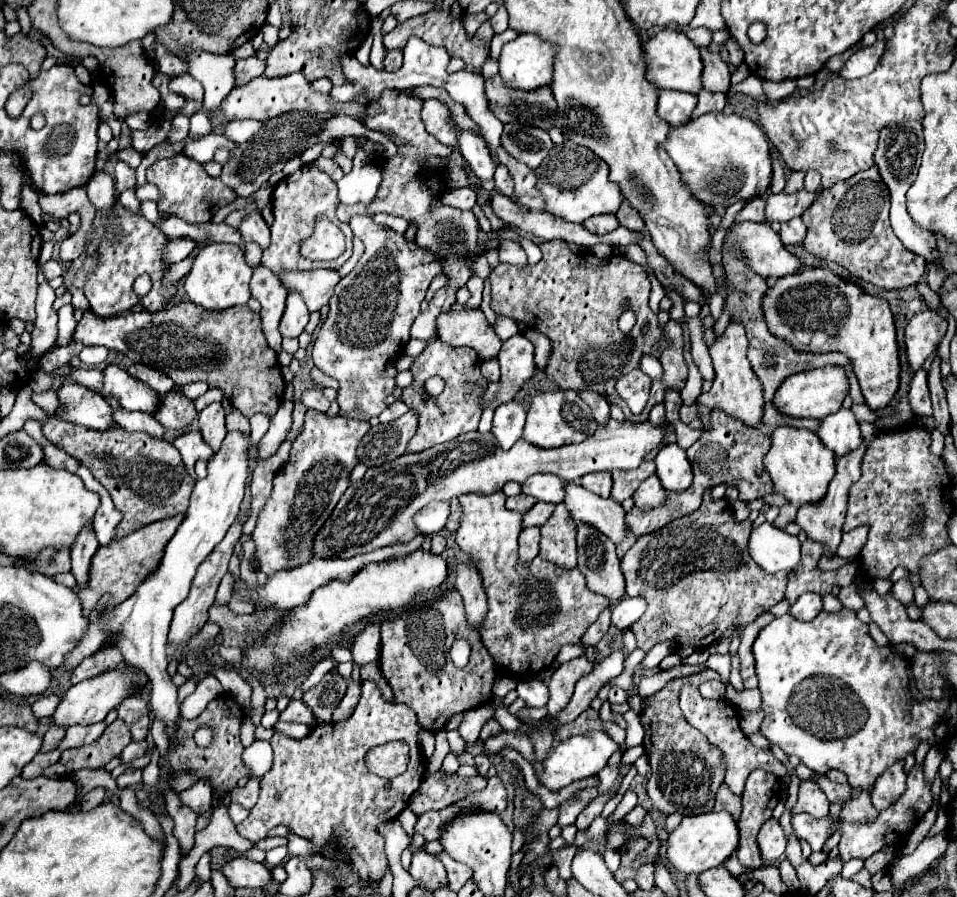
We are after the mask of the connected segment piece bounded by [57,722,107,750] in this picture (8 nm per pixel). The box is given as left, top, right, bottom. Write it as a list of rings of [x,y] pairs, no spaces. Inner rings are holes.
[[[99,722],[99,724],[89,724],[89,726],[69,726],[63,740],[59,742],[57,750],[67,750],[67,748],[77,748],[77,746],[85,746],[85,744],[91,744],[95,738],[99,738],[105,730],[105,722]]]

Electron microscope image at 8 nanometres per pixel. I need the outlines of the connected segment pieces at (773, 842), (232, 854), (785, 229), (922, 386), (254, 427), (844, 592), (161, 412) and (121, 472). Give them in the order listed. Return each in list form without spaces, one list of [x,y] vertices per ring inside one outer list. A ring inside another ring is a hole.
[[[769,818],[761,830],[759,830],[759,850],[761,850],[761,856],[767,860],[767,862],[773,862],[777,860],[783,852],[785,852],[785,846],[787,846],[787,836],[779,824],[777,818]]]
[[[225,846],[211,848],[209,854],[211,854],[211,870],[223,870],[227,862],[231,862],[233,858],[239,858],[239,854],[233,848],[225,848]]]
[[[793,218],[793,220],[787,220],[787,222],[781,222],[781,230],[779,230],[779,236],[781,236],[781,242],[785,246],[789,244],[801,244],[803,238],[807,234],[807,228],[803,224],[801,218]]]
[[[919,368],[913,376],[909,390],[909,406],[913,412],[917,412],[917,416],[931,416],[931,398],[929,398],[925,368]]]
[[[255,414],[249,418],[251,422],[251,446],[259,444],[263,434],[269,430],[269,416],[267,414]]]
[[[849,584],[849,586],[841,588],[841,592],[839,592],[839,600],[843,602],[845,608],[851,608],[853,612],[865,608],[865,602],[863,602],[859,590],[857,590],[857,584]]]
[[[171,390],[167,394],[161,394],[161,398],[163,406],[155,410],[153,418],[161,422],[165,428],[183,428],[195,418],[195,402],[187,398],[181,390]]]
[[[49,418],[43,424],[43,434],[49,442],[63,448],[67,454],[87,466],[95,480],[99,480],[107,488],[115,508],[123,514],[117,540],[155,520],[187,512],[189,496],[195,482],[191,474],[187,474],[181,454],[173,444],[145,432],[127,432],[123,428],[99,432],[65,422],[61,418]]]

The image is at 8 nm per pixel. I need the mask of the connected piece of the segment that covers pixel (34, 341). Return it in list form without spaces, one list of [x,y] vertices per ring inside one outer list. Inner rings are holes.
[[[41,282],[35,304],[37,318],[33,322],[33,332],[31,332],[31,354],[29,354],[31,358],[43,356],[55,344],[57,312],[53,310],[53,300],[55,300],[53,288],[47,282]]]

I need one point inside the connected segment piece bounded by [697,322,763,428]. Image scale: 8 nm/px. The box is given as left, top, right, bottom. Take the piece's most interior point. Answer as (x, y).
(736, 390)

